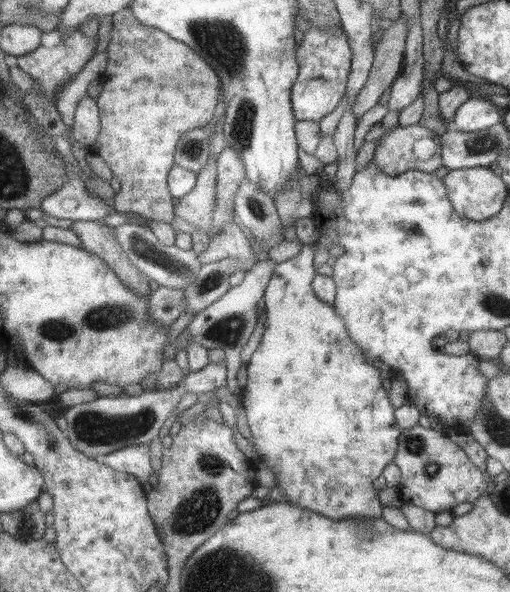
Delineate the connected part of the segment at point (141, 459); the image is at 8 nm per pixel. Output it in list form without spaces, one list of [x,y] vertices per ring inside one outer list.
[[[147,444],[125,446],[120,450],[114,450],[114,452],[104,455],[100,461],[118,472],[133,474],[148,489],[153,466],[151,448]]]

